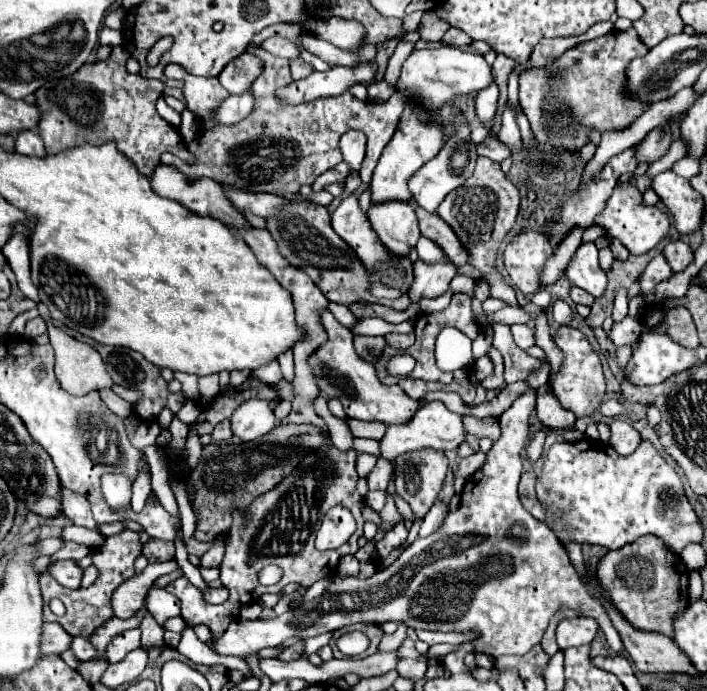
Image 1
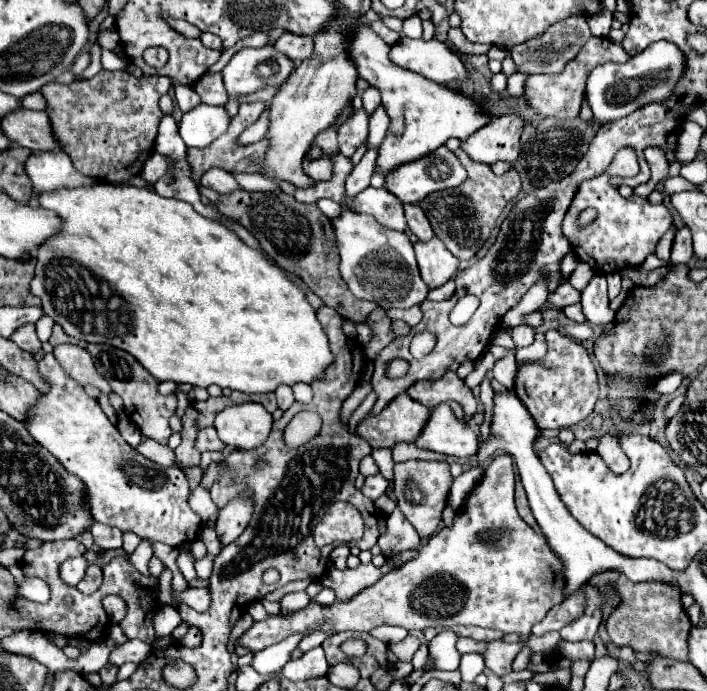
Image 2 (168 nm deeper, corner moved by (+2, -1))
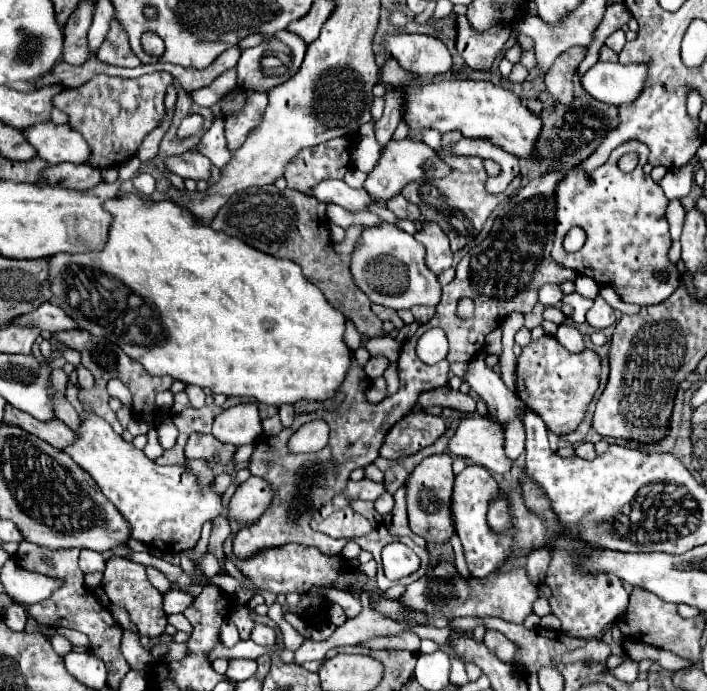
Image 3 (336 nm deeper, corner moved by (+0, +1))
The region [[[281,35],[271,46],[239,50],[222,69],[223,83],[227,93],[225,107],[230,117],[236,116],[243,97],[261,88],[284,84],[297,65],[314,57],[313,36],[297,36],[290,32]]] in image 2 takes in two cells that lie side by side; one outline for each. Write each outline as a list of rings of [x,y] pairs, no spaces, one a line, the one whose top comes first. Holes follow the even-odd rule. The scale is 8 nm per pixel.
[[[290,32],[281,35],[271,46],[293,60],[296,66],[314,57],[313,36],[297,36]]]
[[[270,45],[258,49],[245,48],[239,50],[221,71],[227,93],[225,107],[230,117],[236,116],[243,97],[251,95],[253,92],[261,90],[261,88],[284,84],[284,81],[289,78],[295,67],[293,60],[274,50],[274,47]]]

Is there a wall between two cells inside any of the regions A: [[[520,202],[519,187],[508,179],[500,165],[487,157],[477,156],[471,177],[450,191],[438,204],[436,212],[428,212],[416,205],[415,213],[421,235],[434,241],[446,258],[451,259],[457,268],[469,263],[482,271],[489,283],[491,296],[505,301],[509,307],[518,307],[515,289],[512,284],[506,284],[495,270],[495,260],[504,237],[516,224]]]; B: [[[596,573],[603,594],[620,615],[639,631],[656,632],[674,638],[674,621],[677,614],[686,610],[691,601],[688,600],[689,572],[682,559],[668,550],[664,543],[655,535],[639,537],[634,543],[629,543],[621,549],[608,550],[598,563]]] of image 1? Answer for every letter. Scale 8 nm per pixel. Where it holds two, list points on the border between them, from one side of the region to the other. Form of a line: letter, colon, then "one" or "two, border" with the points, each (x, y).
A: two, border (435, 213), (451, 228), (465, 248), (468, 253), (467, 262)
B: one

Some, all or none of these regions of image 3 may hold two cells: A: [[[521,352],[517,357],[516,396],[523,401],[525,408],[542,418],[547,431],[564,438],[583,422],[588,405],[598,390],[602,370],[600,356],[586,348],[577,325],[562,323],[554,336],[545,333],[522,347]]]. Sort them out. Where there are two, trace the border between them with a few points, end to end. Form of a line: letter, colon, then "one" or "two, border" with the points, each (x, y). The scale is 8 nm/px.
A: two, border (554, 335), (572, 352), (579, 352), (586, 348)

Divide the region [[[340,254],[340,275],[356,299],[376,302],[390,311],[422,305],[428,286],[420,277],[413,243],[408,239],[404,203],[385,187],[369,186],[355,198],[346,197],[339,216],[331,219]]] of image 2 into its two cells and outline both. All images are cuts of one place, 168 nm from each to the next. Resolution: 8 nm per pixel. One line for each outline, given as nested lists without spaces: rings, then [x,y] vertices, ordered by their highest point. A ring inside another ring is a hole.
[[[369,186],[355,198],[346,195],[342,204],[350,206],[351,210],[359,214],[372,216],[386,229],[402,233],[409,229],[404,203],[385,187]]]
[[[343,204],[339,216],[331,222],[341,258],[340,275],[356,299],[376,302],[388,311],[427,301],[429,289],[420,277],[413,243],[406,233],[386,229],[372,216],[359,214]]]

